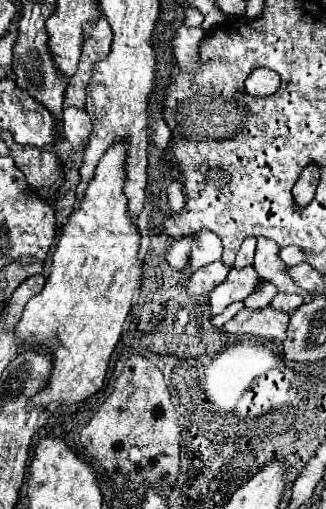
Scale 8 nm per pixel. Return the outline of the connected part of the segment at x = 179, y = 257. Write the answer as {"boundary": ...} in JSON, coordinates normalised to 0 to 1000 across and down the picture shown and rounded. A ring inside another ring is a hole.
{"boundary":[[[571,464],[571,468],[552,468],[540,475],[528,475],[521,491],[515,491],[515,503],[509,503],[509,515],[528,523],[528,527],[571,527],[577,515],[583,515],[583,499],[589,499],[589,487],[613,479],[613,468],[607,464]]]}

